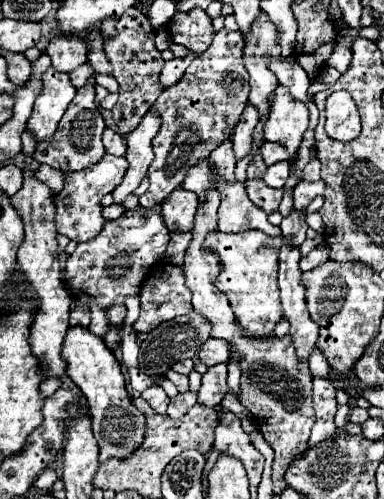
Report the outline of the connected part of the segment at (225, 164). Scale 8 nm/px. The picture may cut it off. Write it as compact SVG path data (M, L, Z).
M232 132L224 138L224 142L210 154L212 160L216 160L216 176L234 182L234 166L236 158L232 158Z

